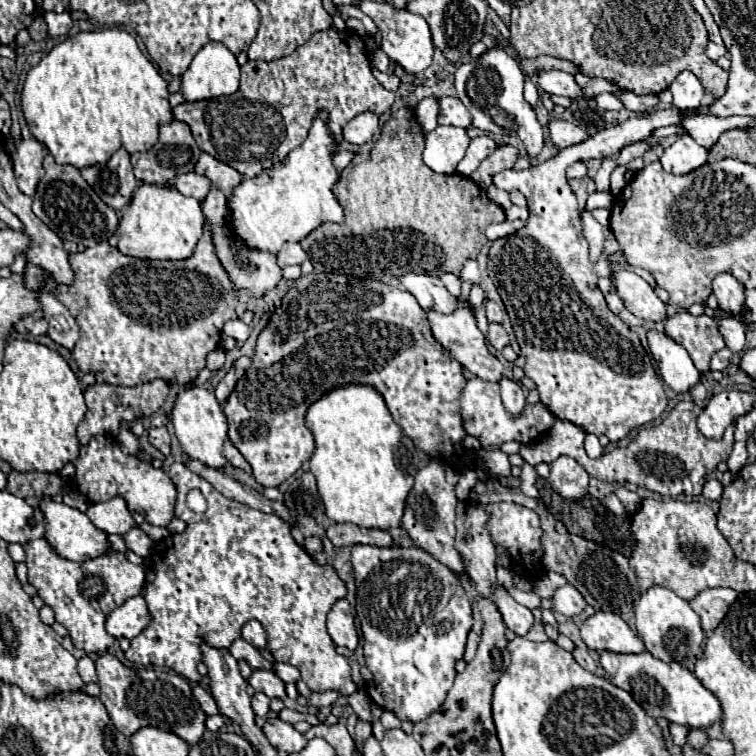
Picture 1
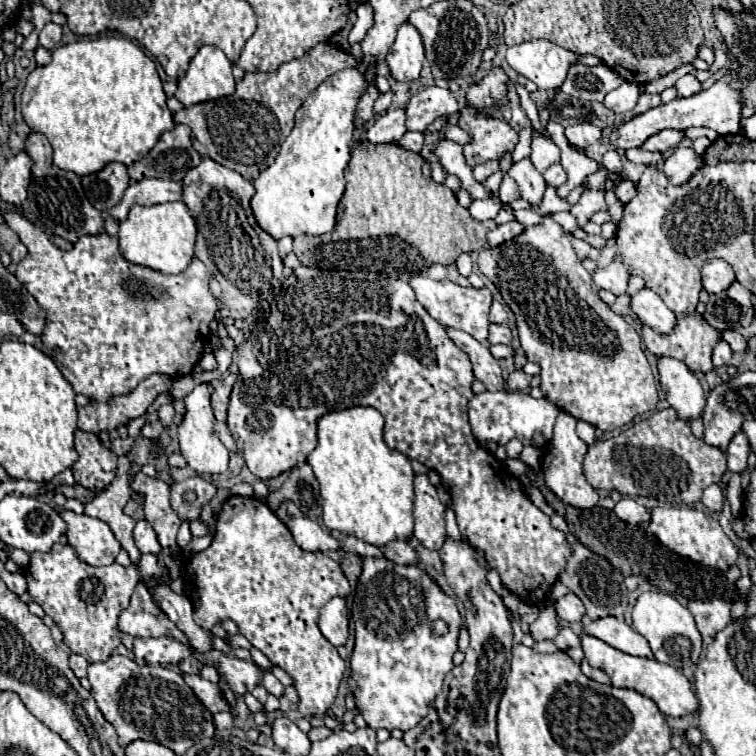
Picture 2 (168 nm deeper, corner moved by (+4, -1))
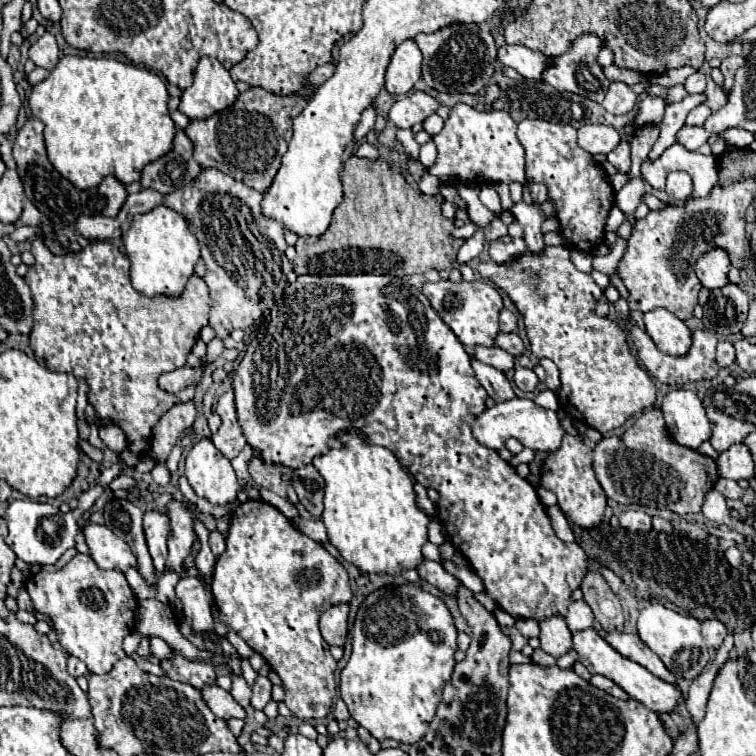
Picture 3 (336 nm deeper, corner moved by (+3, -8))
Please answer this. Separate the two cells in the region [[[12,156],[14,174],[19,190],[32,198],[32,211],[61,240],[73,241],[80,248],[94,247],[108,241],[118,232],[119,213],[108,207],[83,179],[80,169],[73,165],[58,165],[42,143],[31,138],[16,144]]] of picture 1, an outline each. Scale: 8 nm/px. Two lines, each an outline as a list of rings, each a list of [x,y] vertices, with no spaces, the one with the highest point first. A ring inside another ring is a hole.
[[[37,139],[21,140],[12,154],[14,174],[19,190],[33,198],[36,187],[44,174],[42,162],[45,148]]]
[[[45,151],[42,165],[44,174],[32,198],[32,211],[61,240],[73,241],[80,248],[87,248],[108,241],[113,233],[118,232],[119,213],[99,198],[81,176],[80,169],[73,165],[58,165],[48,151]]]

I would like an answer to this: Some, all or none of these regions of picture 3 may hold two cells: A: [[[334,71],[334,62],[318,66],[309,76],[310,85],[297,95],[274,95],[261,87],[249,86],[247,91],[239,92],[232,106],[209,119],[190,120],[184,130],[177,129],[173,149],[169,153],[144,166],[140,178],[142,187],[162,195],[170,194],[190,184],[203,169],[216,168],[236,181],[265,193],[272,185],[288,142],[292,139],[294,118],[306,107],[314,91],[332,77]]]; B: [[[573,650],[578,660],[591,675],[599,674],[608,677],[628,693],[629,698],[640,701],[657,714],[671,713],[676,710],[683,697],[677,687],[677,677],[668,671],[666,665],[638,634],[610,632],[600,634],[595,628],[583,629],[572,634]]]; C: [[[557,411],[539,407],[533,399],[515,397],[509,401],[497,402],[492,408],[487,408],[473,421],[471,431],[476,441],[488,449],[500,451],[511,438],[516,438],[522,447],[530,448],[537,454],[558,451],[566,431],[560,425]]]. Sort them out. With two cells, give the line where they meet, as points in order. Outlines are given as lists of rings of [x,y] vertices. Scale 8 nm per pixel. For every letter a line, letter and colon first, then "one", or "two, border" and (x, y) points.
A: two, border (184, 130), (192, 144), (193, 158), (202, 170)
B: two, border (603, 634), (602, 636), (619, 652), (641, 664), (663, 680), (676, 685)
C: one

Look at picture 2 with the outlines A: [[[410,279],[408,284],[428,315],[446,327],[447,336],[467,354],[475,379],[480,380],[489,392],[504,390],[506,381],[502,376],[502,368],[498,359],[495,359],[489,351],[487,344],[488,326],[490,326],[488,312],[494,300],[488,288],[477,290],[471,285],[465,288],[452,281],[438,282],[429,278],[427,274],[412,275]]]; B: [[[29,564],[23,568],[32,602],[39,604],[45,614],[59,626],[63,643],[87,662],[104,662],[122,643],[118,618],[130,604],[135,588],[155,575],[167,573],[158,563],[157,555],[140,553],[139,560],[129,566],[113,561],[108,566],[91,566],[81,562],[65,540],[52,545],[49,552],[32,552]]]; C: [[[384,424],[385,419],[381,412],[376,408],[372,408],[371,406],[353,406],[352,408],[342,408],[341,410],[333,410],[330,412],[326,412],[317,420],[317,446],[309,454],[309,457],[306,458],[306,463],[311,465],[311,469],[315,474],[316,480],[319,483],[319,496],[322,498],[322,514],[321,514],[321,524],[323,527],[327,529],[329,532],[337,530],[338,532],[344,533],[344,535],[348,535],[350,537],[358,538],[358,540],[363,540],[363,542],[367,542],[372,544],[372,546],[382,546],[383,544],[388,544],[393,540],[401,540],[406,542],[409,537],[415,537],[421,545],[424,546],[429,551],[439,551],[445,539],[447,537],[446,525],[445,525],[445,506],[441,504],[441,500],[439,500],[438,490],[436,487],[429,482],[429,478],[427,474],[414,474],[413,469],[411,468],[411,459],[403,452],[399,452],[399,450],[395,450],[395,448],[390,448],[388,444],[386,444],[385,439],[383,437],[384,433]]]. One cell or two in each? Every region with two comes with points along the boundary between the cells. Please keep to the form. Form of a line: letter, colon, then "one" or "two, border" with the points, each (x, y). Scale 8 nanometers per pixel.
A: two, border (446, 327), (463, 329), (486, 344)
B: one
C: two, border (416, 475), (413, 479), (412, 536)

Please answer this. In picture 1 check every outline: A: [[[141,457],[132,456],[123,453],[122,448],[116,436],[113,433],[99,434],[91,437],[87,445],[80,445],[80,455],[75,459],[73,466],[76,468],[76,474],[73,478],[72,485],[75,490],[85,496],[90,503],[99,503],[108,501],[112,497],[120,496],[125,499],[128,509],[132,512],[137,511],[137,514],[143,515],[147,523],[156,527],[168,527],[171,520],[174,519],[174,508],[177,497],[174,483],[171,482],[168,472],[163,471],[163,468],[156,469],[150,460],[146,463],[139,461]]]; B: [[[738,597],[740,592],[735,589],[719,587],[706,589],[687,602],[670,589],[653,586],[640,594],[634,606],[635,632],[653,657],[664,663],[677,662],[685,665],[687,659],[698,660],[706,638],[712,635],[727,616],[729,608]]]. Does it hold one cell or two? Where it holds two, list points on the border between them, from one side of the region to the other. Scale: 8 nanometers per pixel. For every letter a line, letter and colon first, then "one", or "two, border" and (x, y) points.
A: one
B: two, border (688, 601), (690, 608), (698, 616), (700, 627), (706, 637)

